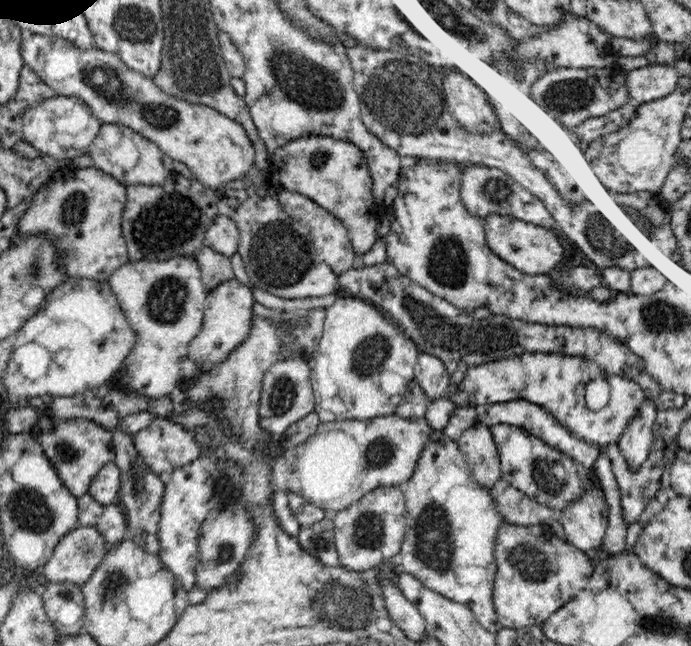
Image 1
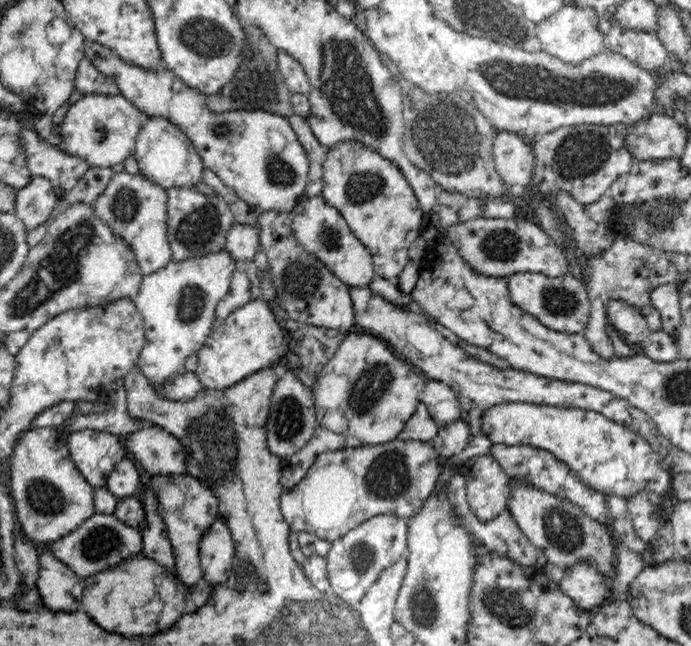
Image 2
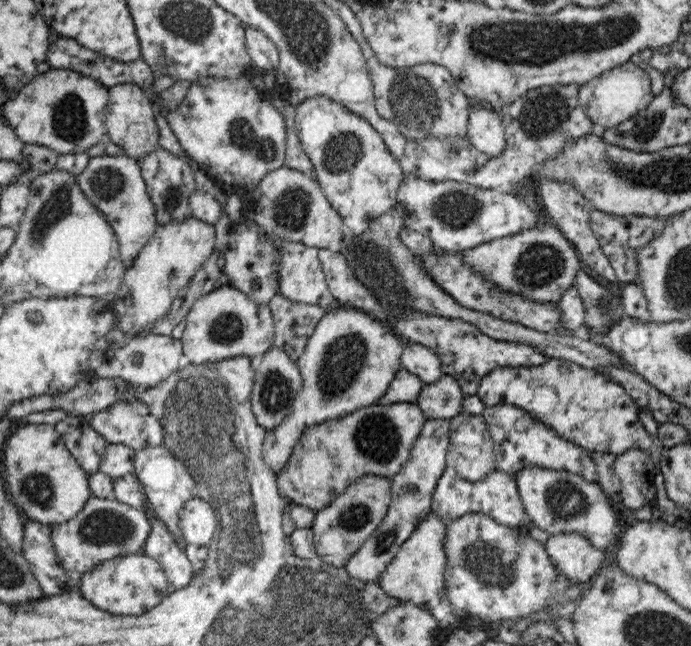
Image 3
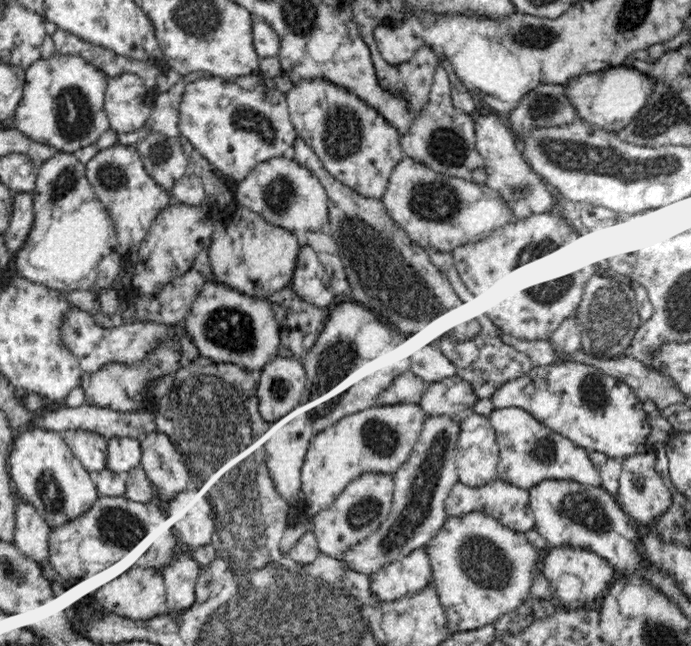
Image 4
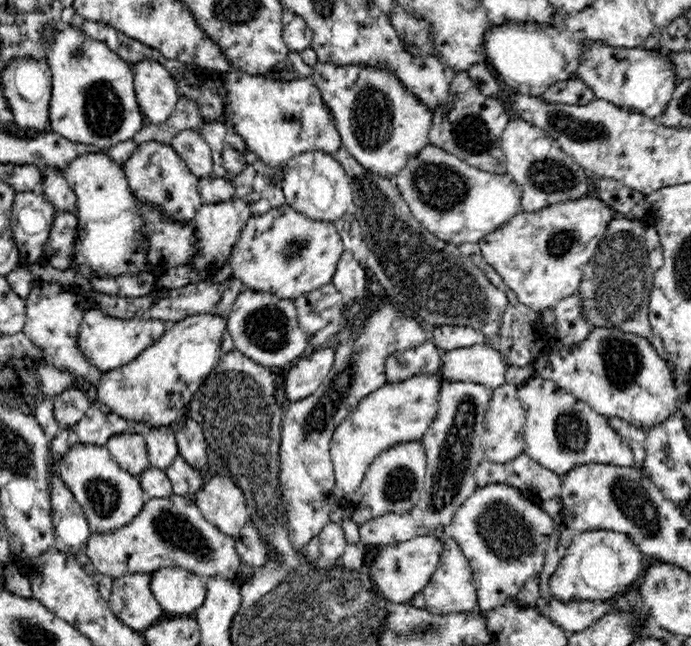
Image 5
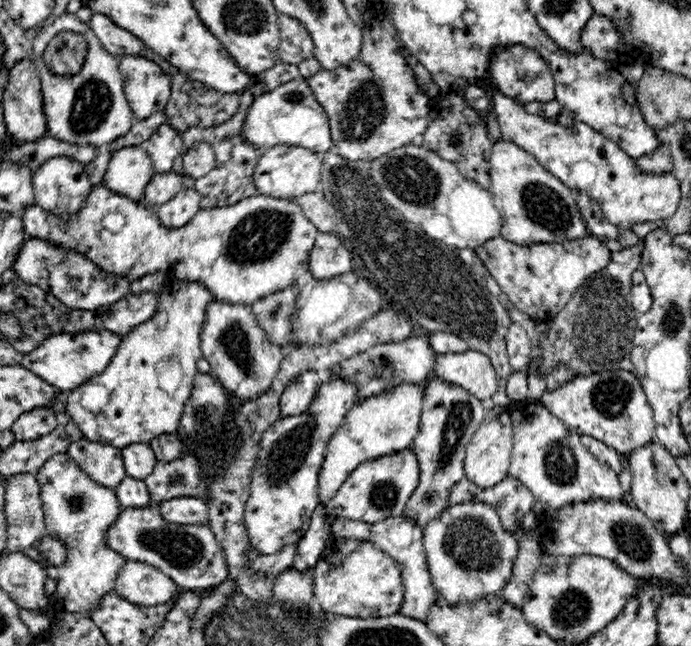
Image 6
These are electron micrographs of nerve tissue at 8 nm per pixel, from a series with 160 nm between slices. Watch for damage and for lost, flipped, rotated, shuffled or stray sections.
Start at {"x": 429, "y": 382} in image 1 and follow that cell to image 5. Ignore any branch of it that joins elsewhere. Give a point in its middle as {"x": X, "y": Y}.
{"x": 447, "y": 338}

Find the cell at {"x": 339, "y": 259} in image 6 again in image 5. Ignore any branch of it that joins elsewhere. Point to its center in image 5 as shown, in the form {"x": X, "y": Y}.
{"x": 349, "y": 278}

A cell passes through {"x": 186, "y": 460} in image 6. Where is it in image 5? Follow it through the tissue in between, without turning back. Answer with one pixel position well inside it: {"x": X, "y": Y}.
{"x": 184, "y": 480}

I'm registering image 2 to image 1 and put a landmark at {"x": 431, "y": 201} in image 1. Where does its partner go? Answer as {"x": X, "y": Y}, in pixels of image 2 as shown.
{"x": 456, "y": 247}

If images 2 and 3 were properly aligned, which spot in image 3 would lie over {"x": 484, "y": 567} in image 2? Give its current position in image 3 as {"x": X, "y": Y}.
{"x": 472, "y": 529}

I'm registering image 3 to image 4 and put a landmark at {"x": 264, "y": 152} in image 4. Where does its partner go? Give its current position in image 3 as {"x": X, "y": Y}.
{"x": 269, "y": 161}

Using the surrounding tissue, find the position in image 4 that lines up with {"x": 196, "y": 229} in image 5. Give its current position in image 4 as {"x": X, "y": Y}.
{"x": 160, "y": 227}

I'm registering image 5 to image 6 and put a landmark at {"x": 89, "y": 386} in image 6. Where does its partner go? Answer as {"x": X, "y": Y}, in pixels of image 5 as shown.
{"x": 120, "y": 372}

